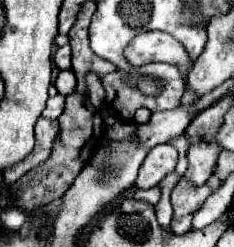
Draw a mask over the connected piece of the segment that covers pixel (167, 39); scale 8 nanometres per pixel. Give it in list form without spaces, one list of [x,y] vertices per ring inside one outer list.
[[[150,30],[138,34],[126,46],[124,58],[132,66],[144,66],[150,62],[170,62],[170,64],[182,64],[182,68],[190,68],[190,60],[186,60],[186,52],[180,52],[176,60],[178,46],[180,50],[184,50],[182,44],[178,44],[178,40],[174,40],[170,34]]]

